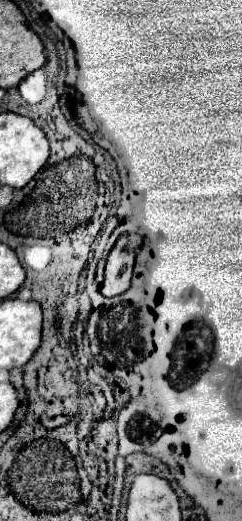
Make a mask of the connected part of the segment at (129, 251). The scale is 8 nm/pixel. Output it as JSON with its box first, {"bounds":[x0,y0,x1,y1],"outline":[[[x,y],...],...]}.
{"bounds":[101,235,139,297],"outline":[[[121,235],[113,245],[107,263],[105,263],[105,279],[101,285],[103,297],[115,297],[129,289],[135,255],[139,251],[139,241]]]}

